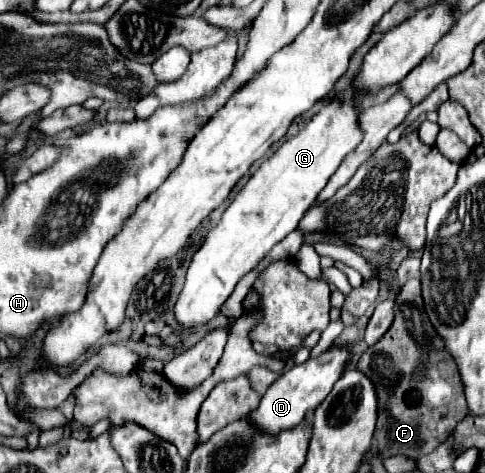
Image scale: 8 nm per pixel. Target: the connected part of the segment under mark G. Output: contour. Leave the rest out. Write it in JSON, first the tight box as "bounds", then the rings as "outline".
{"bounds":[175,88,361,328],"outline":[[[349,88],[335,96],[333,102],[313,116],[297,136],[285,140],[279,150],[261,164],[227,206],[219,224],[209,230],[191,260],[185,286],[175,304],[175,318],[181,328],[193,328],[217,314],[239,278],[253,270],[279,240],[297,228],[305,210],[313,206],[331,174],[361,138],[361,130],[357,128],[355,94],[353,88]]]}

